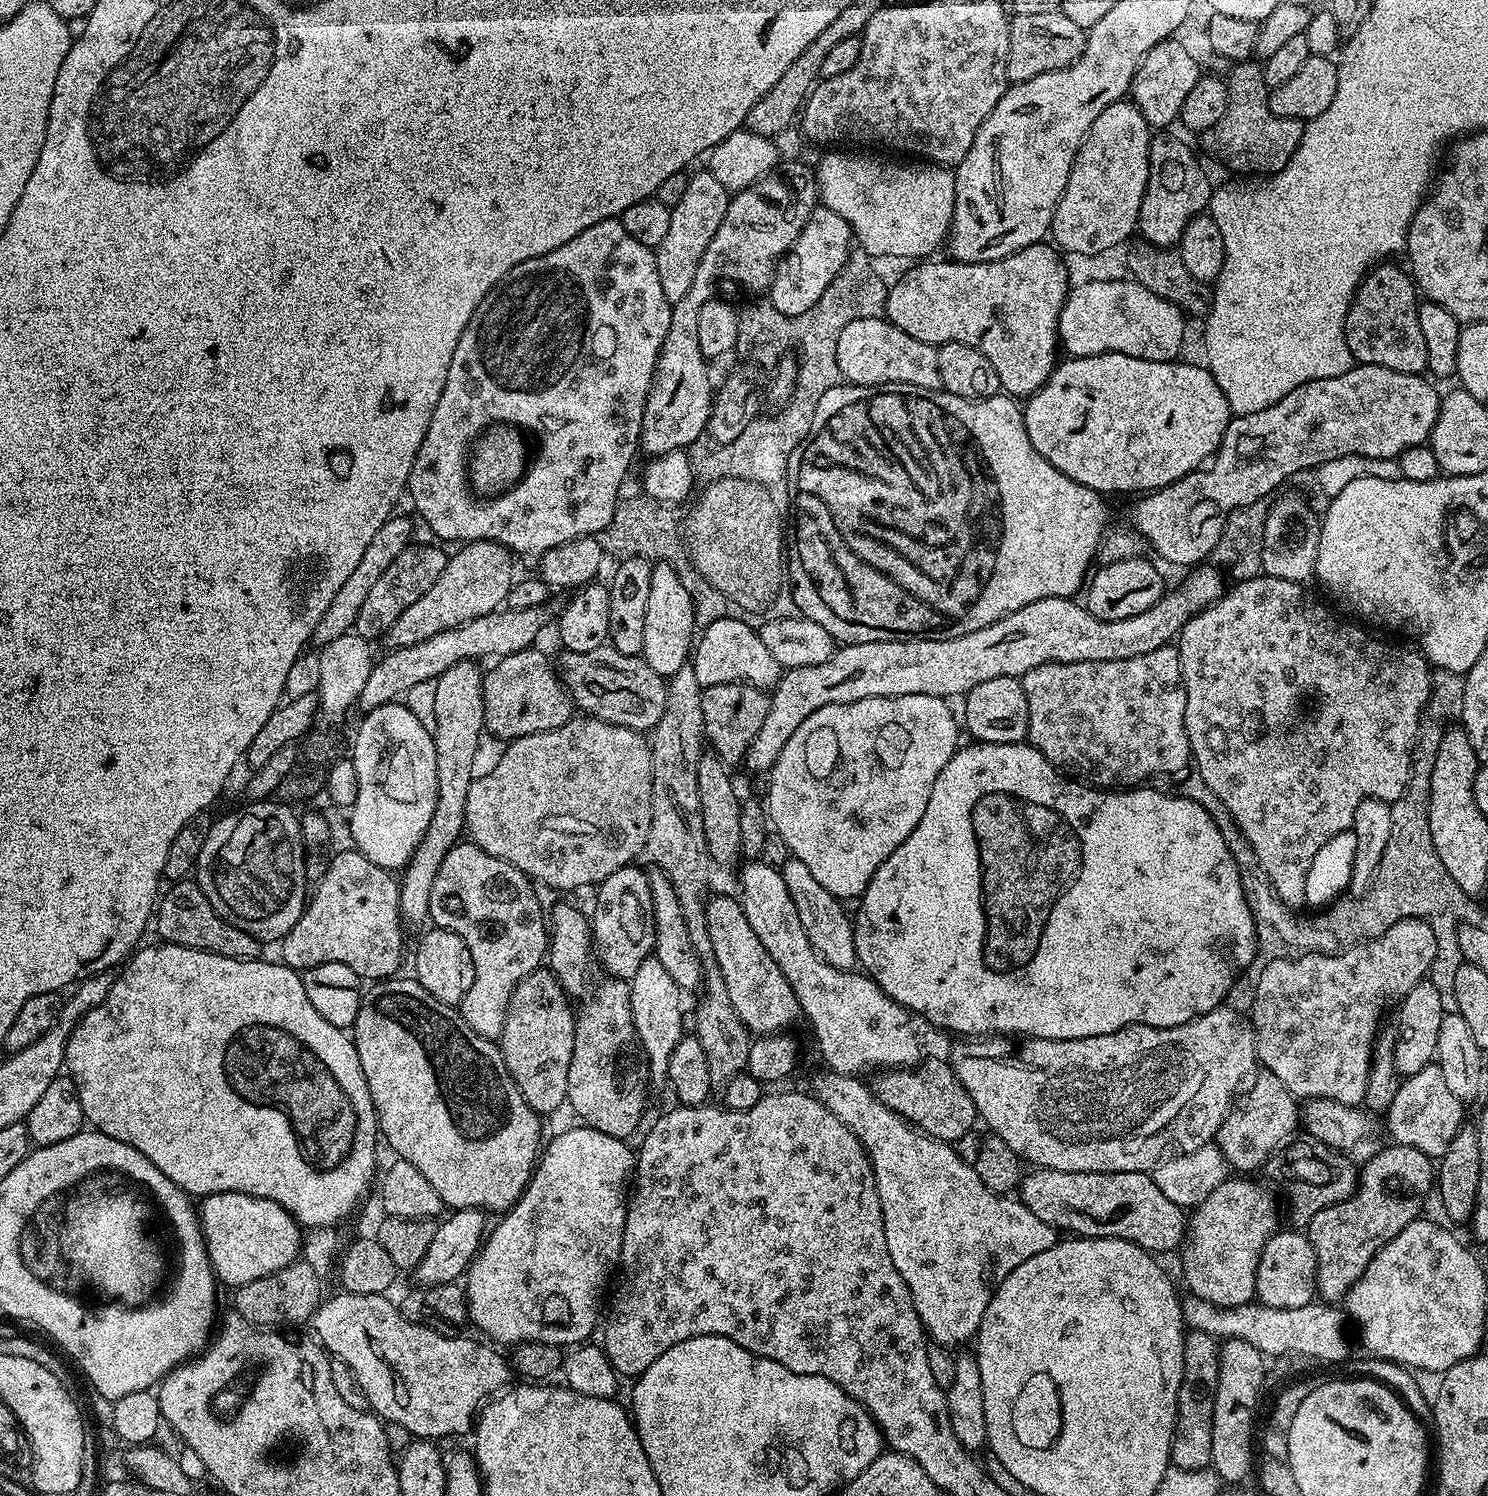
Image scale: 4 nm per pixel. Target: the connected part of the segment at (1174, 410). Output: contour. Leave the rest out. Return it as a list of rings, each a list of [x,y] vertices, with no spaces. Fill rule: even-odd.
[[[1117,352],[1061,359],[1048,381],[1027,397],[1022,408],[1026,434],[1030,434],[1034,450],[1074,482],[1101,494],[1147,494],[1189,476],[1204,459],[1220,451],[1230,413],[1224,391],[1207,367],[1180,363],[1130,358]]]

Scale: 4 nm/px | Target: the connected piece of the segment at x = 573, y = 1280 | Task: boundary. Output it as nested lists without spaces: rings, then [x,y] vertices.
[[[587,1126],[580,1128],[568,1128],[560,1132],[552,1141],[547,1141],[542,1155],[532,1173],[532,1181],[529,1182],[519,1200],[499,1217],[500,1225],[487,1233],[486,1239],[480,1245],[480,1251],[472,1259],[466,1273],[466,1295],[468,1297],[468,1318],[474,1325],[477,1324],[485,1332],[489,1341],[497,1345],[509,1344],[554,1344],[557,1346],[579,1346],[589,1339],[592,1331],[597,1331],[596,1303],[604,1296],[604,1287],[608,1284],[608,1275],[613,1275],[617,1267],[620,1251],[622,1250],[622,1234],[626,1222],[626,1189],[630,1184],[630,1177],[634,1172],[634,1152],[627,1148],[624,1140],[614,1138],[610,1134],[602,1134],[602,1130],[594,1130]]]

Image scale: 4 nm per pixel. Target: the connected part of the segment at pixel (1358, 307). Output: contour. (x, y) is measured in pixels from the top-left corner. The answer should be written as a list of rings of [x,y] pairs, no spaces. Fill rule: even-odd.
[[[1380,262],[1375,265],[1361,279],[1357,289],[1355,296],[1352,297],[1352,304],[1345,311],[1346,322],[1344,323],[1344,337],[1346,338],[1346,346],[1350,346],[1350,354],[1352,355],[1353,361],[1356,364],[1373,364],[1374,366],[1382,366],[1383,368],[1389,368],[1390,370],[1394,370],[1395,372],[1405,372],[1406,374],[1420,374],[1425,371],[1428,367],[1428,363],[1426,362],[1426,342],[1422,338],[1422,326],[1418,326],[1418,299],[1416,300],[1416,296],[1418,297],[1418,289],[1409,273],[1407,271],[1404,272],[1399,268],[1396,264],[1388,264],[1392,262]]]

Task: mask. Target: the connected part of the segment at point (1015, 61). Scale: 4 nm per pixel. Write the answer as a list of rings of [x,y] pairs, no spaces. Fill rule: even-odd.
[[[1062,11],[1021,17],[1013,15],[1010,20],[1010,54],[1006,58],[1009,81],[1012,84],[1021,84],[1038,74],[1053,72],[1055,68],[1069,68],[1082,54],[1085,35],[1085,29],[1080,28],[1078,22],[1070,22],[1070,18],[1066,18]]]

